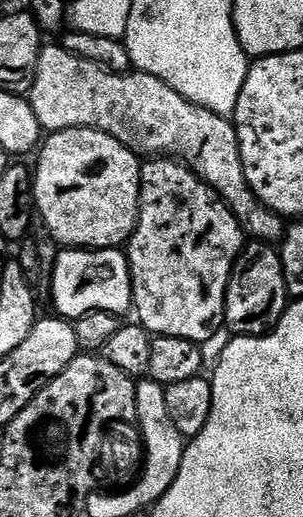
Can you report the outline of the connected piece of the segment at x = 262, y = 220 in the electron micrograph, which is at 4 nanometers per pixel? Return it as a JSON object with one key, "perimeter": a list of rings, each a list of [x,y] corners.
{"perimeter":[[[47,44],[41,50],[38,66],[35,69],[34,83],[28,92],[30,105],[36,111],[36,119],[43,130],[59,133],[62,129],[99,129],[102,133],[112,135],[124,147],[139,155],[165,155],[177,159],[188,166],[206,185],[217,191],[222,202],[232,211],[238,226],[250,241],[267,243],[281,242],[286,236],[287,222],[273,213],[248,187],[248,179],[244,175],[244,167],[240,159],[238,133],[227,118],[216,115],[172,91],[168,83],[156,79],[147,73],[131,71],[128,73],[110,73],[88,59],[80,59],[62,48],[61,44]]]}

